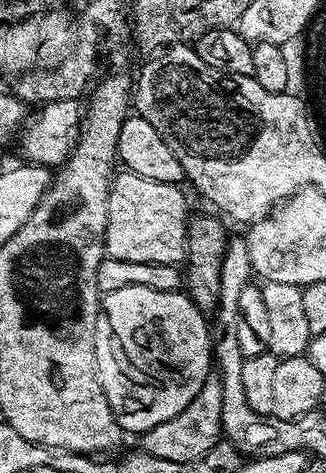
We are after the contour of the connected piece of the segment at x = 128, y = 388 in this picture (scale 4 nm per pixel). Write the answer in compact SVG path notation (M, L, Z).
M134 285L131 287L119 287L119 291L111 291L100 298L99 309L103 314L104 328L105 325L109 328L109 337L102 336L97 346L97 374L101 380L103 391L107 395L107 403L126 434L137 433L136 435L144 435L149 430L159 427L159 423L167 423L167 419L179 415L179 411L183 411L183 407L187 407L187 403L191 403L191 399L195 399L195 395L203 387L203 383L210 377L210 322L207 320L206 314L198 309L197 304L184 292L155 291L155 287L135 287Z

